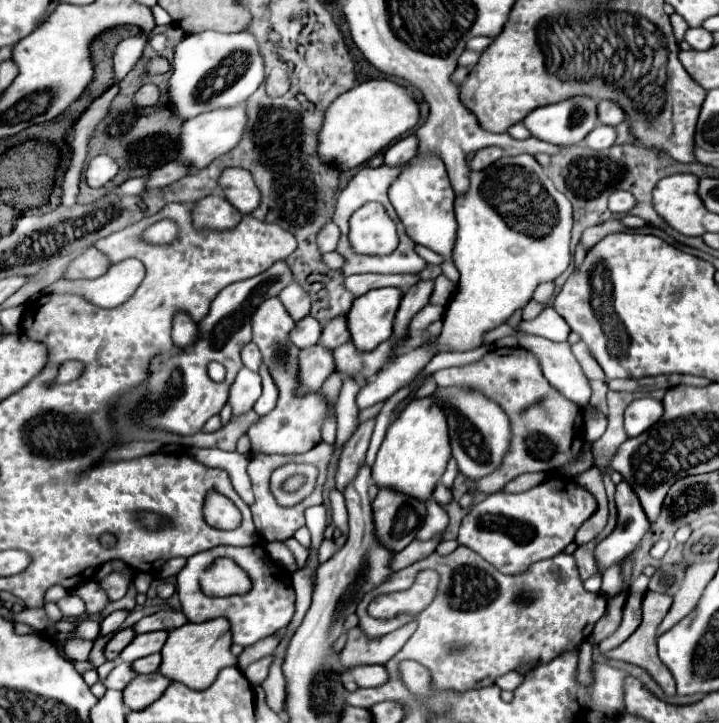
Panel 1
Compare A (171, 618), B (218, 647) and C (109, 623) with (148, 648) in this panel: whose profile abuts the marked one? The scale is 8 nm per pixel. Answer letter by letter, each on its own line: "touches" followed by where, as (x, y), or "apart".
A: touches (152, 631)
B: touches (164, 643)
C: apart

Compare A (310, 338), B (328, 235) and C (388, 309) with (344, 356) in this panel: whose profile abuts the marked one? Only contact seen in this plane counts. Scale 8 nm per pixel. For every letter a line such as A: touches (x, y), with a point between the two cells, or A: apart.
A: apart
B: apart
C: touches (367, 350)

